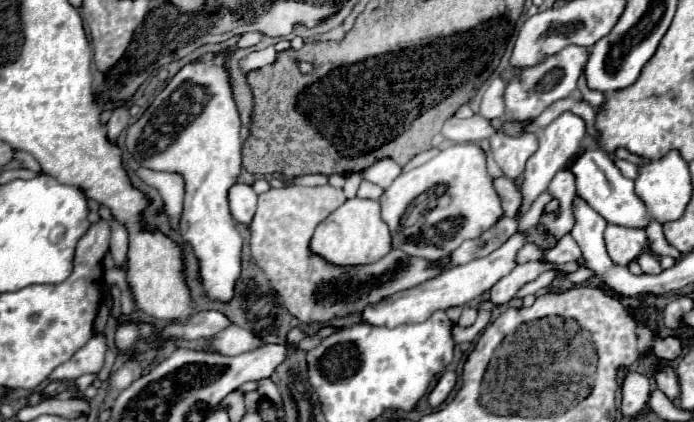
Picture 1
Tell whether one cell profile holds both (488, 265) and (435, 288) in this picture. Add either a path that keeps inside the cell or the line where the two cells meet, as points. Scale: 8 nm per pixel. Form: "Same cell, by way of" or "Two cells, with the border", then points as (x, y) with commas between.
Same cell, by way of (460, 281)

